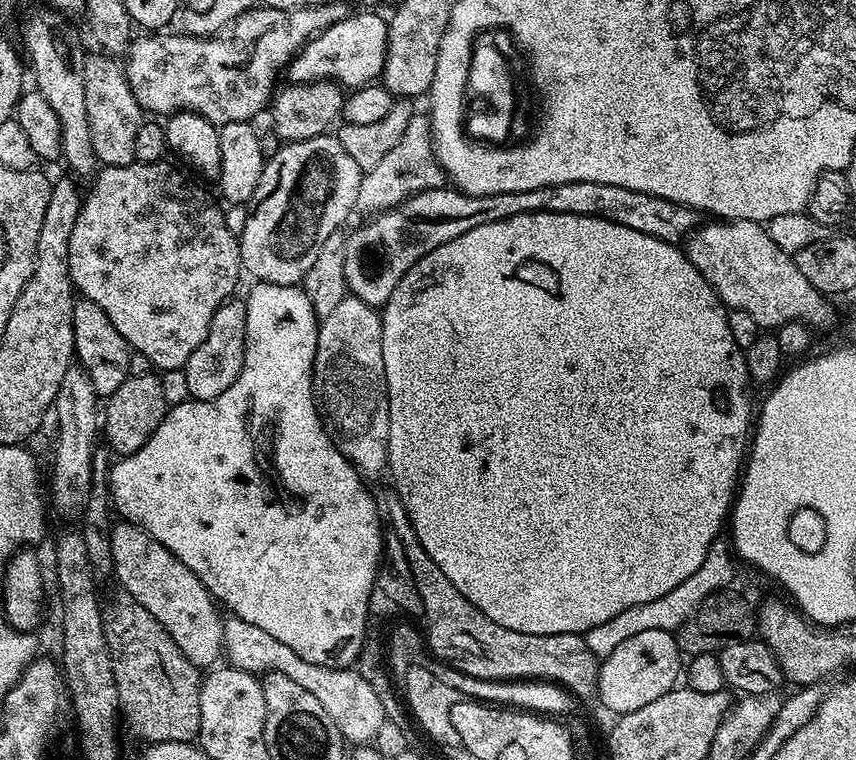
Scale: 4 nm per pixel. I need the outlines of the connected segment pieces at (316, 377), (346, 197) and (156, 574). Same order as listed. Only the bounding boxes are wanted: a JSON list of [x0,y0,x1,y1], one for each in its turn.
[[312,294,390,478],[238,134,362,285],[106,523,224,669]]

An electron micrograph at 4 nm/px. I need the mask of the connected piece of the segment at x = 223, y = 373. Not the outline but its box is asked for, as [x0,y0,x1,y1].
[184,298,246,400]

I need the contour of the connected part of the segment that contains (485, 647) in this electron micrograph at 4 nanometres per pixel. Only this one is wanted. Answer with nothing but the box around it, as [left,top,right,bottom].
[416,572,532,680]

